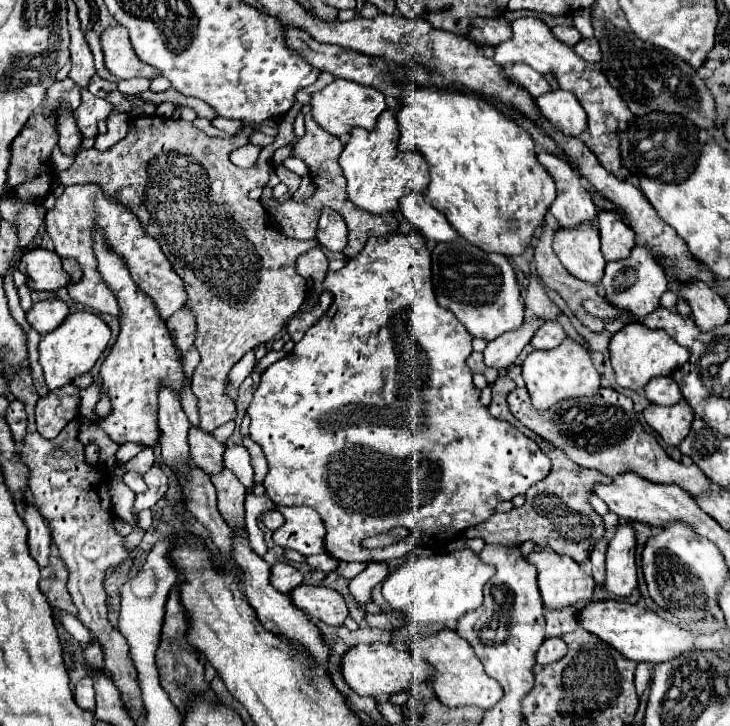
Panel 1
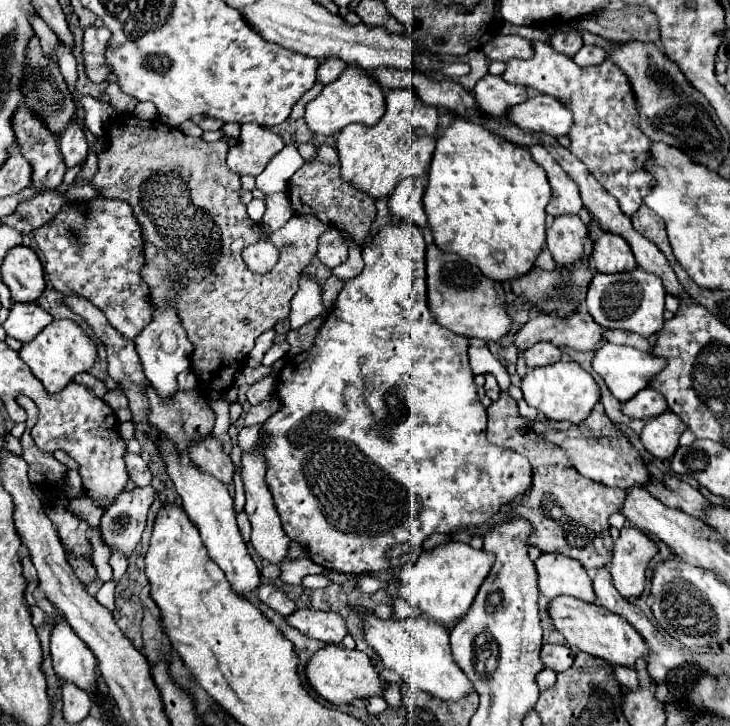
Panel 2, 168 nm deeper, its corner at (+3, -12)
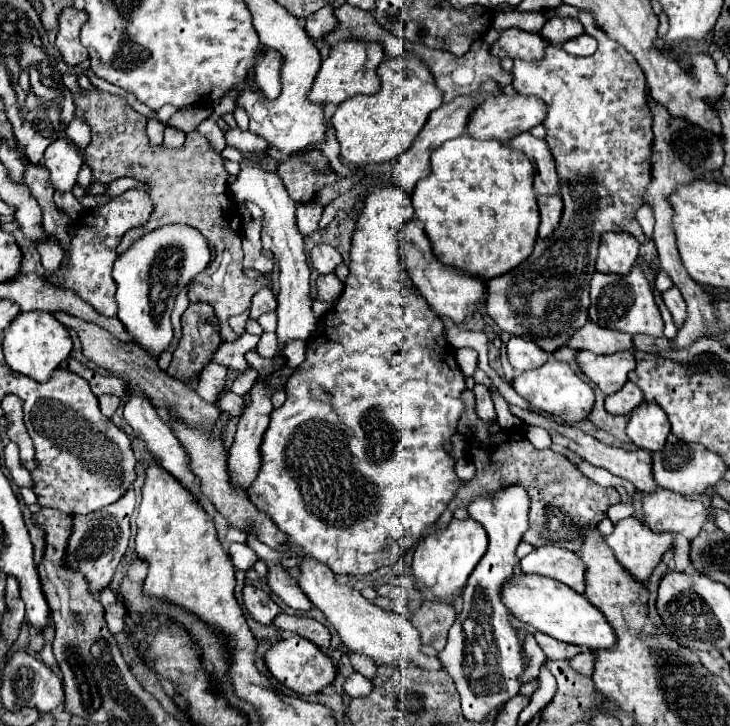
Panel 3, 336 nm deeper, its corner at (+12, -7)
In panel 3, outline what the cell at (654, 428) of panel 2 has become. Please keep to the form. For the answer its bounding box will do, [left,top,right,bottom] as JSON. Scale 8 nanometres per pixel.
[626,401,670,453]

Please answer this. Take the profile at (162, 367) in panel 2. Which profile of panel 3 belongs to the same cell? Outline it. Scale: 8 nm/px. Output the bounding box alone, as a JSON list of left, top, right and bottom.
[112,223,210,359]

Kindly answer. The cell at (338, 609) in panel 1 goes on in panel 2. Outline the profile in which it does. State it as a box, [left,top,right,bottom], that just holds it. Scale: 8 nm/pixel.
[287,608,347,644]

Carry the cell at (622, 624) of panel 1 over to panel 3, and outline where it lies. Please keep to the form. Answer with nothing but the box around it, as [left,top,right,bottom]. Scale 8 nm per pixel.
[502,575,616,649]

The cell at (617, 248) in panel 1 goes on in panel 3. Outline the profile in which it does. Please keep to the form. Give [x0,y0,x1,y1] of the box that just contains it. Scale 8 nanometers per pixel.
[596,233,640,275]

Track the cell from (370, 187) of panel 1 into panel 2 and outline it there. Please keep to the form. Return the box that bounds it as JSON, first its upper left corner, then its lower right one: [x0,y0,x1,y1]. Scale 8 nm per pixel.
[335,88,439,200]

